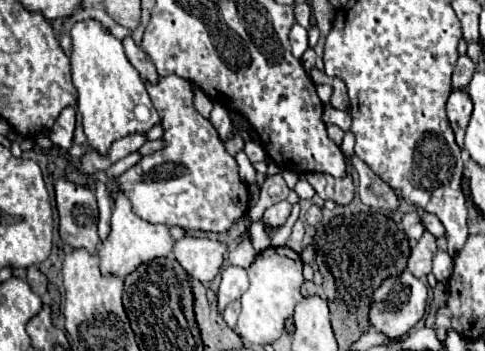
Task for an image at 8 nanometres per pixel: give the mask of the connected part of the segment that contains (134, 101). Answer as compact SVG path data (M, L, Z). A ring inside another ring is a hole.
M95 19L75 23L71 27L71 39L71 73L73 85L79 93L77 109L81 113L81 125L89 149L107 155L115 139L123 139L125 135L137 133L139 129L151 129L161 123L161 117L147 95L147 87L127 61L119 39L105 33L103 25Z

